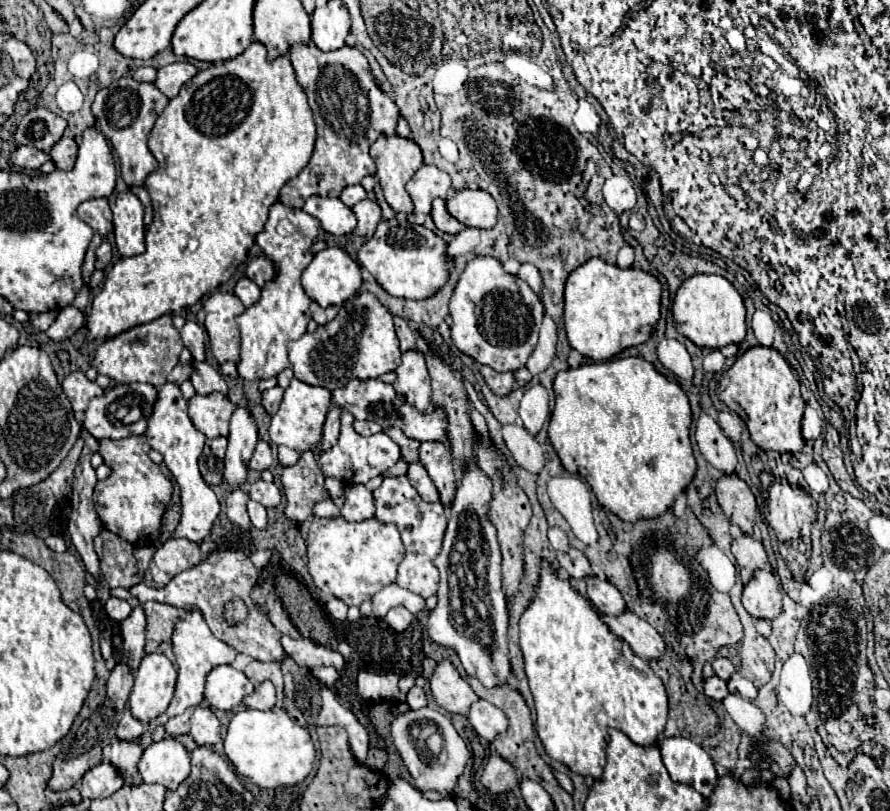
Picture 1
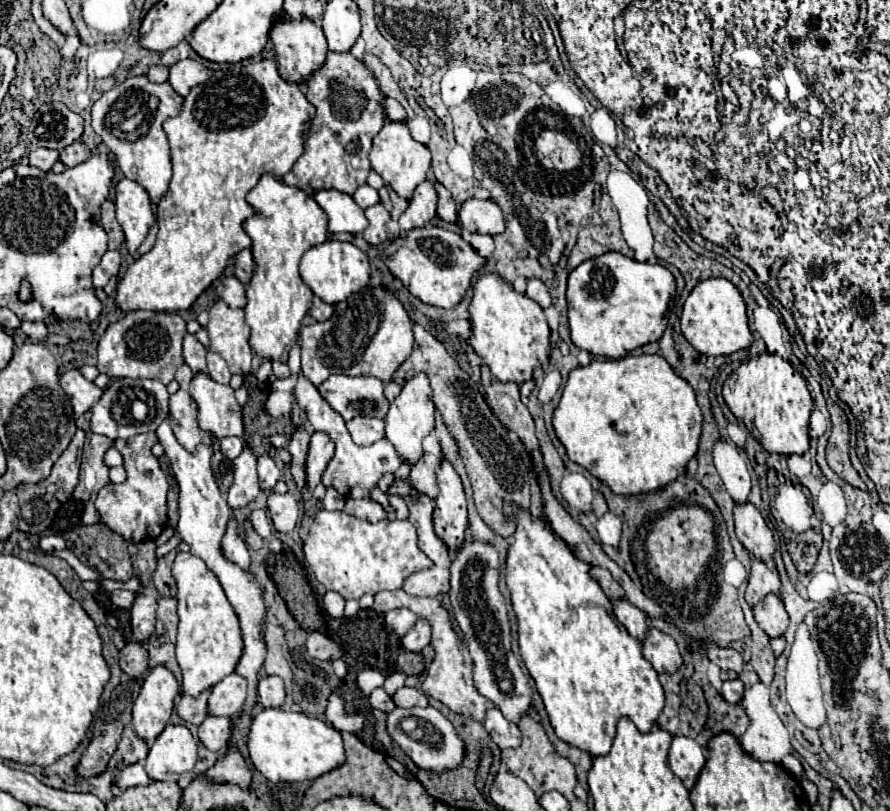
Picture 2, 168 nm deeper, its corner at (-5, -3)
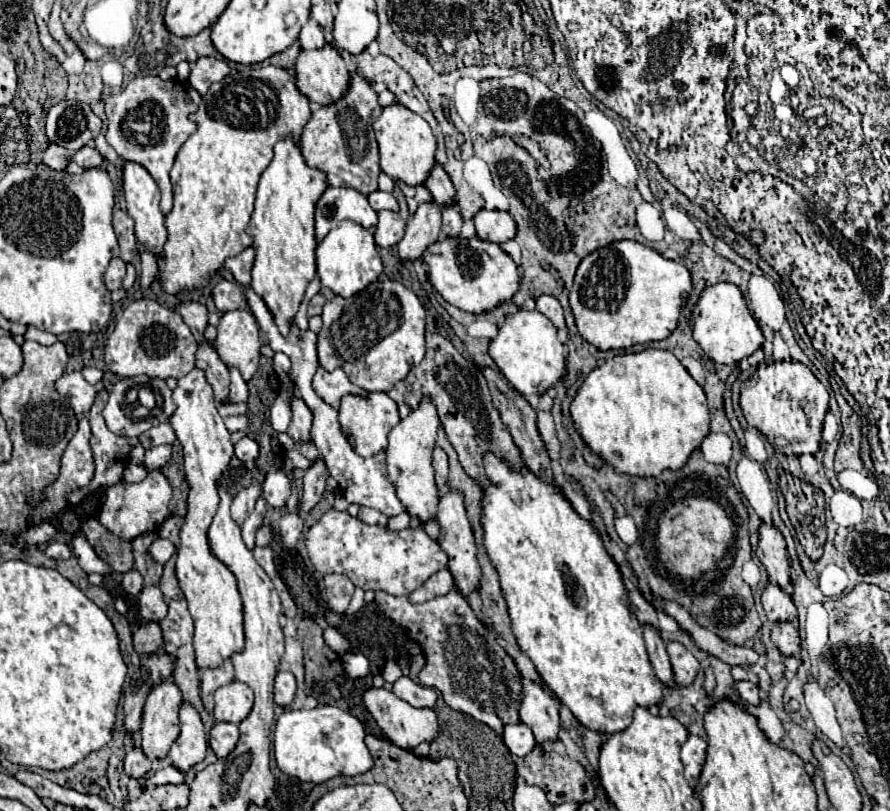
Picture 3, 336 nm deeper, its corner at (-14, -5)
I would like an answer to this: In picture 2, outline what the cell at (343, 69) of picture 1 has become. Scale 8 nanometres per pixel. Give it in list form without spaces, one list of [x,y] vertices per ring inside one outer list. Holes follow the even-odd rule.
[[[328,53],[320,69],[304,81],[304,87],[306,99],[316,107],[316,117],[310,125],[306,151],[292,171],[284,175],[284,183],[302,189],[308,195],[316,195],[322,189],[336,189],[352,195],[366,183],[372,169],[368,153],[372,149],[374,135],[386,121],[386,109],[382,103],[384,95],[380,93],[368,65],[352,53]],[[350,85],[352,91],[356,89],[354,93],[350,93]]]

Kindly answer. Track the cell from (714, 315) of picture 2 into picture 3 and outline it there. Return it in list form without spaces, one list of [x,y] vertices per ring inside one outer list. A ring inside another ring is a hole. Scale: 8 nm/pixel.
[[[717,283],[707,287],[695,305],[693,321],[693,339],[713,363],[735,365],[763,345],[763,333],[753,315],[749,313],[743,293],[737,285]]]

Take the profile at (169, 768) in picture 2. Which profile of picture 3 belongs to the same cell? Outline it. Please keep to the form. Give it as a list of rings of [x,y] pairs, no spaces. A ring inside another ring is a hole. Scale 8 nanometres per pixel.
[[[187,701],[181,703],[179,721],[181,721],[181,733],[169,751],[169,759],[173,765],[179,765],[179,769],[187,771],[195,763],[203,761],[207,751],[207,737],[201,715],[191,703]]]

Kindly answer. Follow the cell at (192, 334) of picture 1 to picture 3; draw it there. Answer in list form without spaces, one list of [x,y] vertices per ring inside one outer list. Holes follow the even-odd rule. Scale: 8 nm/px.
[[[229,367],[231,371],[231,385],[229,385],[229,395],[227,395],[227,403],[245,403],[247,401],[247,383],[243,381],[241,373],[235,367]]]

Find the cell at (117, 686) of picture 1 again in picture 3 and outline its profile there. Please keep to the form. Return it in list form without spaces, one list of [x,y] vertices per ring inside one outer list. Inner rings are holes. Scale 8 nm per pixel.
[[[155,621],[143,623],[143,625],[133,633],[133,645],[135,645],[135,651],[141,653],[141,655],[159,651],[159,647],[163,645],[163,635],[161,635],[159,623],[155,623]]]

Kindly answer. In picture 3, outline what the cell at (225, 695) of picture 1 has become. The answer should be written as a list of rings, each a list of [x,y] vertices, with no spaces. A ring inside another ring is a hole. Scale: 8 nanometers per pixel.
[[[231,681],[215,691],[215,721],[241,723],[253,707],[253,693],[241,681]]]

